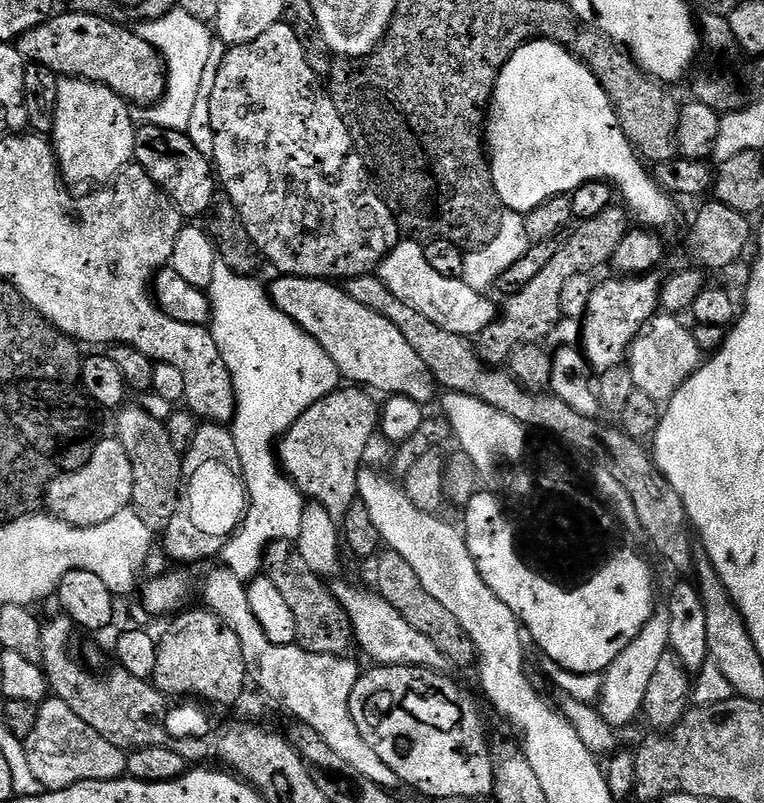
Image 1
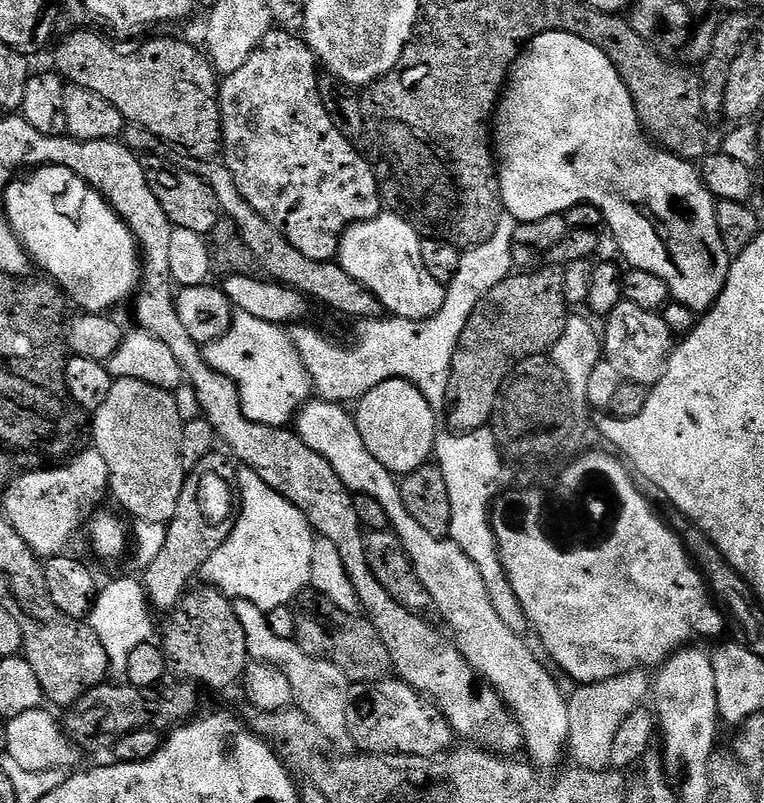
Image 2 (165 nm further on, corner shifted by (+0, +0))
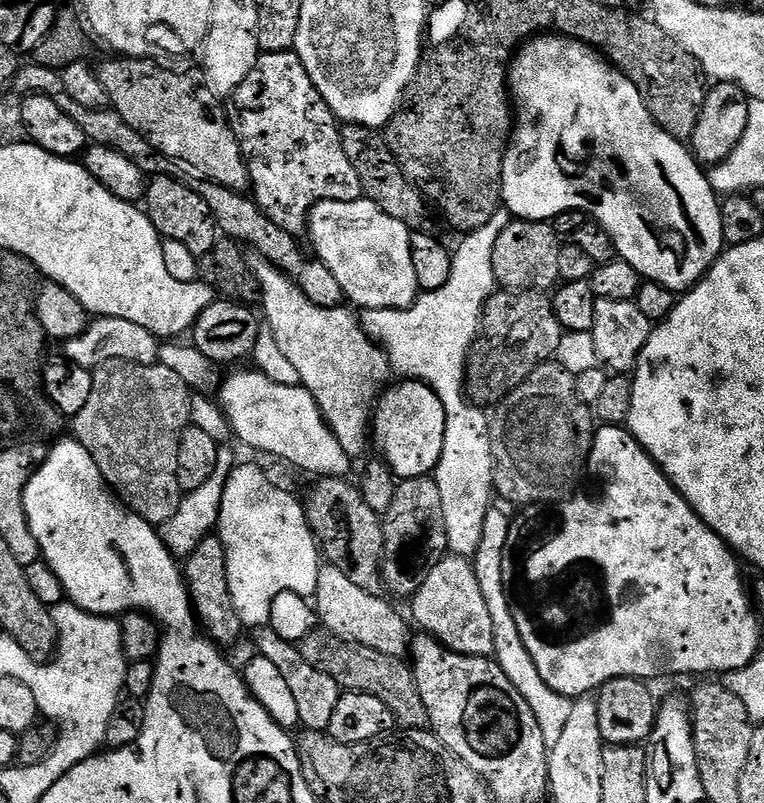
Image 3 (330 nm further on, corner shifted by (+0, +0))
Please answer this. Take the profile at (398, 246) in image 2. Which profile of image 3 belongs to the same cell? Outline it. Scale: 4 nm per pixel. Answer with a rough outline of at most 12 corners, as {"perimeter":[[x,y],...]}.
{"perimeter":[[366,198],[323,200],[311,251],[357,309],[421,295],[412,233]]}

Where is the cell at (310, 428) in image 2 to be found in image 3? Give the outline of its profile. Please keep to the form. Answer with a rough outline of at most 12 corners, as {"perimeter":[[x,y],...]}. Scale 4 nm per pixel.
{"perimeter":[[255,370],[218,388],[246,447],[313,472],[350,457],[303,386]]}

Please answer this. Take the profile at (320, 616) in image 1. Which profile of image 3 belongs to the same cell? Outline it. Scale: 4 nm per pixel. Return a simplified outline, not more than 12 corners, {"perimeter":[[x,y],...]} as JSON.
{"perimeter":[[327,630],[298,647],[341,690],[370,694],[408,730],[429,727],[401,657]]}

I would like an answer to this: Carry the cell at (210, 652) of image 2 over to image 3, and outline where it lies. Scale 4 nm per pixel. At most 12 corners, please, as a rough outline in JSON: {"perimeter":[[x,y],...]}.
{"perimeter":[[209,534],[182,575],[199,627],[217,646],[242,625],[226,574],[226,550]]}

